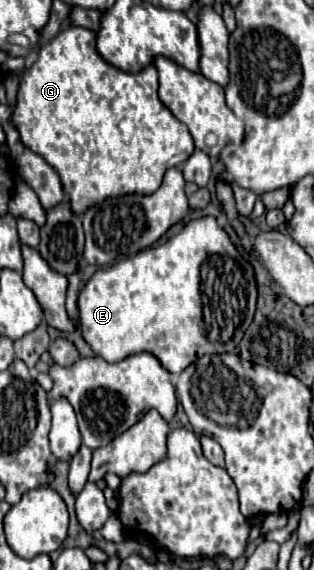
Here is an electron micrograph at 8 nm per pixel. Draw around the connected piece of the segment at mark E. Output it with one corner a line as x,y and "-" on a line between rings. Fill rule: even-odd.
204,216
184,224
184,228
164,244
144,248
134,258
96,270
78,296
78,328
92,352
106,362
120,362
132,354
148,352
158,358
164,370
180,374
202,354
232,352
242,340
246,326
250,326
254,310
256,282
252,266
244,262
228,234
216,224
216,218

